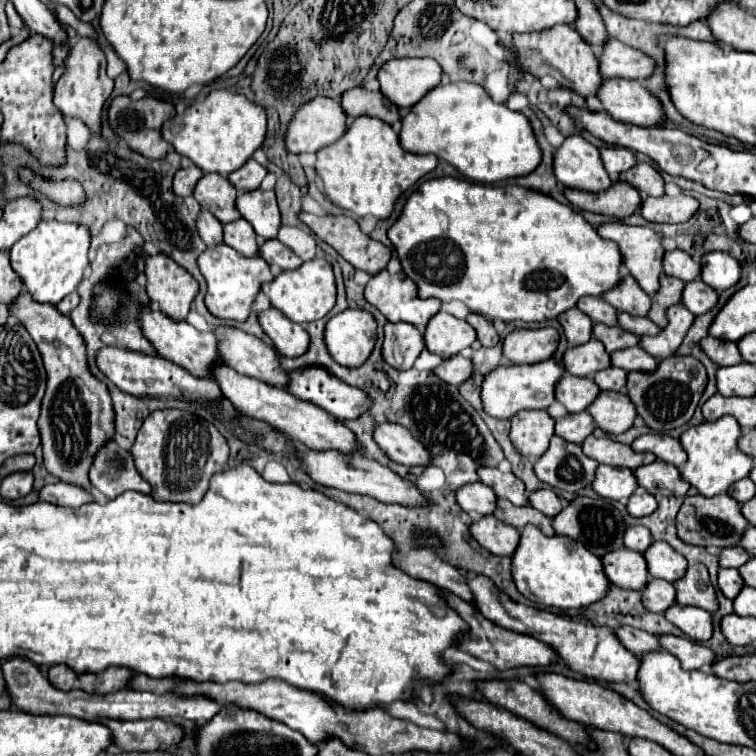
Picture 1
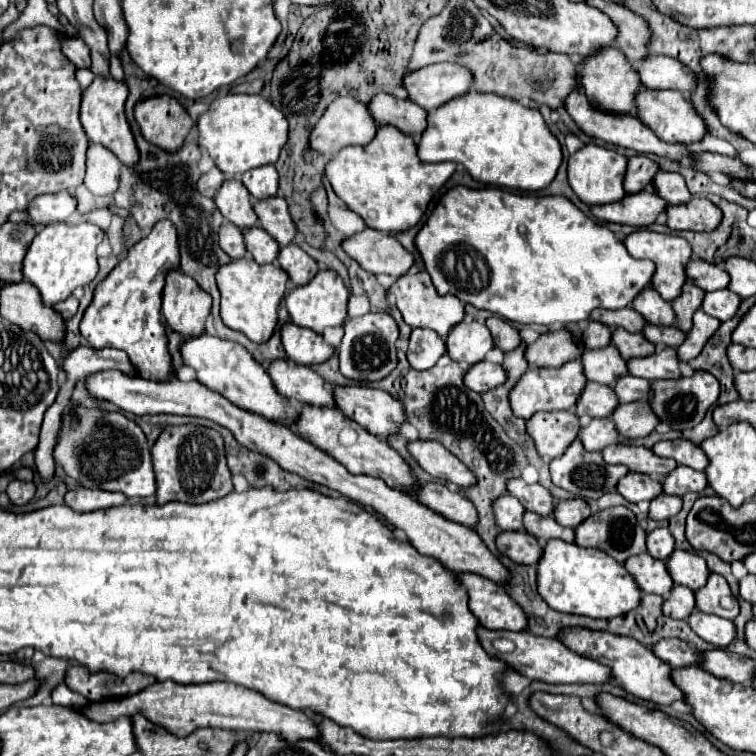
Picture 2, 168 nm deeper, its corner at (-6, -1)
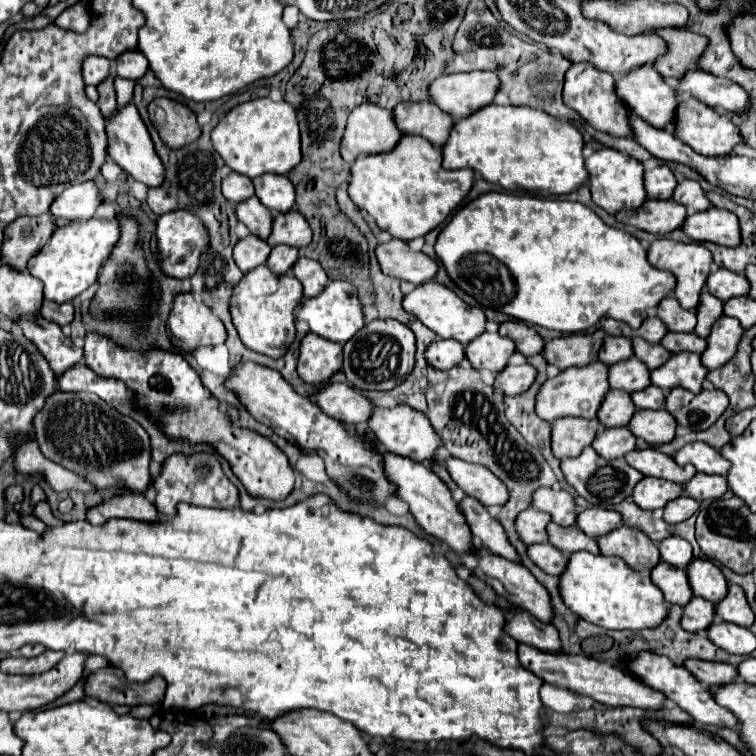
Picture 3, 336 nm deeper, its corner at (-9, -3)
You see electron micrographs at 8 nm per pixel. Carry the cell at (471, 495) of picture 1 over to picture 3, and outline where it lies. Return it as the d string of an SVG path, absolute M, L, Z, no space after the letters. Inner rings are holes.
M526 508L516 516L516 532L520 532L520 540L524 544L544 542L546 540L546 524L550 522L550 516L546 512Z

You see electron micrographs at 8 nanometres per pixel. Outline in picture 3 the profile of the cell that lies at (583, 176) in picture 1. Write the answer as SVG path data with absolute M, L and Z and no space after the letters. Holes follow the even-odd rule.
M604 148L604 150L594 152L590 158L586 158L584 164L586 164L586 170L588 170L588 178L590 178L592 200L600 208L604 208L608 214L616 214L620 210L638 208L646 200L644 166L638 160L634 160L630 156L624 156L618 150Z

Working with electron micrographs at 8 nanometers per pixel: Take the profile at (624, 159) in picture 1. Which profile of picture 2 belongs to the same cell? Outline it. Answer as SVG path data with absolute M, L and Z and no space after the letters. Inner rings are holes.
M647 156L629 158L629 166L627 166L627 174L625 174L625 190L629 194L649 190L657 172L659 172L659 164L649 160Z

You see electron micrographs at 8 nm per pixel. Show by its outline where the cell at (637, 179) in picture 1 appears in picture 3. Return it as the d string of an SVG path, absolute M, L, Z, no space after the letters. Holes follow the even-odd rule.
M680 178L678 180L676 192L672 192L670 200L686 206L688 212L702 212L702 210L706 210L710 206L710 202L704 196L700 184L694 182L694 180L688 180L688 178Z

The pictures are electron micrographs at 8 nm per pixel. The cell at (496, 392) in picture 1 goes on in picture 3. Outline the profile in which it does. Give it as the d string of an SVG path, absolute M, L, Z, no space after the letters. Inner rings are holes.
M592 362L588 366L574 366L574 368L562 370L556 378L548 378L540 386L534 408L536 408L536 414L546 422L552 422L552 420L564 418L564 416L594 418L608 388L610 386L608 386L608 366L606 364Z

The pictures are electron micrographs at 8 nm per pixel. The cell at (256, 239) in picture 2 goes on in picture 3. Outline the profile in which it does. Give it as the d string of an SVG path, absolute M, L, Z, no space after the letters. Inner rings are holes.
M280 244L280 246L272 248L272 252L270 252L268 260L266 260L266 266L274 274L286 274L292 268L292 264L296 262L296 258L298 258L298 250L296 248Z

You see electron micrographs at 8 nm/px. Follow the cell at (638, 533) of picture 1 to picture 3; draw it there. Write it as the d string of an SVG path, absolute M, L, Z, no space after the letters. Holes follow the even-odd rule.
M668 536L660 544L660 556L664 562L676 566L676 568L686 568L686 564L692 560L692 546L678 538L678 536Z

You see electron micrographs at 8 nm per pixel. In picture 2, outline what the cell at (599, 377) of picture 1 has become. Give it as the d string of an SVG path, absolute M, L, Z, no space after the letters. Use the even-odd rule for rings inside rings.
M625 376L625 378L619 378L619 382L615 384L613 390L619 396L621 404L637 402L637 400L649 400L651 382L647 382L643 378L635 378L635 376Z

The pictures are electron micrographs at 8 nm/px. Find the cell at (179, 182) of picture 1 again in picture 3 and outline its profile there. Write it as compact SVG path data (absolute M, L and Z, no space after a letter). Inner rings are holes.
M236 172L228 174L224 180L222 180L222 194L228 202L240 202L240 200L246 200L254 194L254 186L252 186L252 180L246 178L246 176L240 176Z

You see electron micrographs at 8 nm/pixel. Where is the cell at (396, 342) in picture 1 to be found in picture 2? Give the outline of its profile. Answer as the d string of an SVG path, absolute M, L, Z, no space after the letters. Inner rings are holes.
M415 328L411 332L409 338L409 350L407 350L407 358L409 364L417 370L427 370L433 368L437 364L437 360L447 352L445 340L435 334L433 330L425 330L425 328Z

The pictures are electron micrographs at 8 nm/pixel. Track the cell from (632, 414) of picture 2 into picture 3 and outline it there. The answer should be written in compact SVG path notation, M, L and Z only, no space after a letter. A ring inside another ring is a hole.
M636 410L636 416L632 416L632 424L628 424L628 430L636 436L646 440L650 446L666 444L674 438L676 420L662 410Z

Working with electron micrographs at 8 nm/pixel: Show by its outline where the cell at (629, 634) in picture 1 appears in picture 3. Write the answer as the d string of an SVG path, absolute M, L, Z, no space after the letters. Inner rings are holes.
M686 660L684 668L690 670L704 686L712 686L712 688L720 684L728 684L738 676L732 664L716 664L708 660Z

